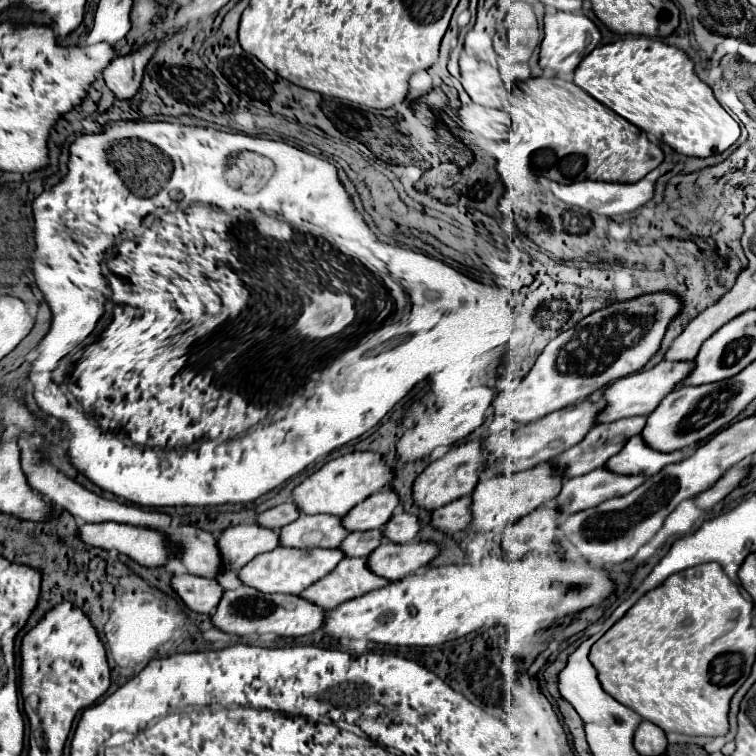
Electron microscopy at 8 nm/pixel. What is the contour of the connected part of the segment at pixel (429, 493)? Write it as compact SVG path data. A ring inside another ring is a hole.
M470 441L466 445L454 445L442 459L428 463L428 467L414 479L414 483L412 483L414 505L432 511L458 497L470 495L478 483L478 465L482 465L480 441Z

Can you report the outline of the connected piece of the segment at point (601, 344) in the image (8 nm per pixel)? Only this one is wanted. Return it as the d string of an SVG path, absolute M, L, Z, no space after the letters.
M652 293L630 301L614 303L584 317L576 327L552 339L522 383L510 393L500 391L492 401L492 413L504 415L522 425L558 411L574 401L586 399L590 393L608 383L640 371L658 351L668 323L680 311L680 299L672 293Z

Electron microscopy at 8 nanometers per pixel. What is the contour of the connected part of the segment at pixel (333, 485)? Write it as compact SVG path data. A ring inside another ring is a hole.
M356 451L356 453L342 455L338 459L332 459L324 467L320 467L316 473L308 475L292 491L292 497L294 497L294 505L304 515L326 513L326 515L342 517L354 505L358 505L360 501L370 497L374 491L386 487L390 483L390 479L392 479L392 469L382 461L382 457L378 453Z

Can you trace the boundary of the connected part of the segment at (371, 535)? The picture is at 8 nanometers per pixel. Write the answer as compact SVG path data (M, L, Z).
M356 531L348 533L348 537L340 543L340 551L344 557L368 557L382 543L382 531Z

